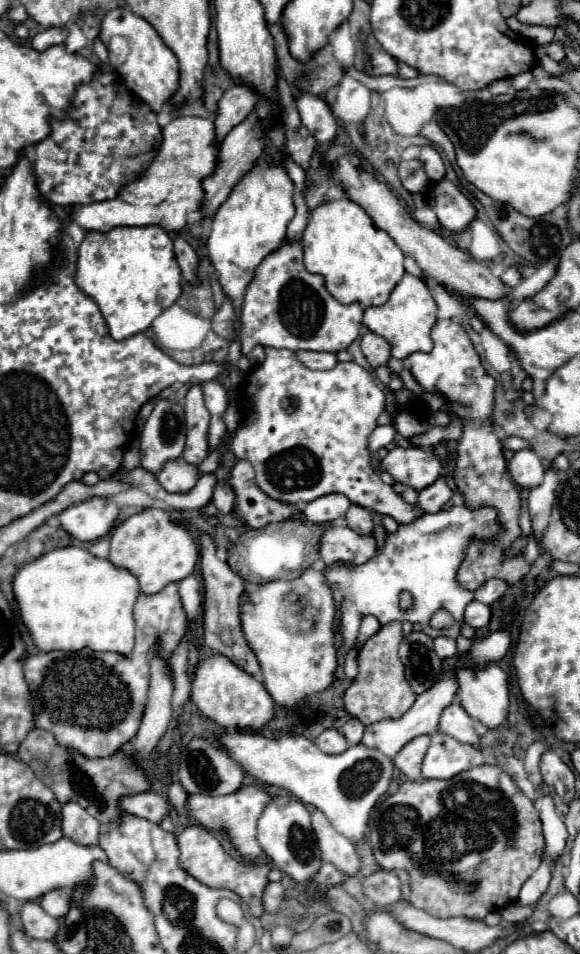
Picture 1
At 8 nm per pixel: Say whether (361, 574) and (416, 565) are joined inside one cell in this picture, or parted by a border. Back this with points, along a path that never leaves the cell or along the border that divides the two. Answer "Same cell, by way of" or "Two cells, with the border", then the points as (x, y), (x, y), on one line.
Same cell, by way of (409, 577)

